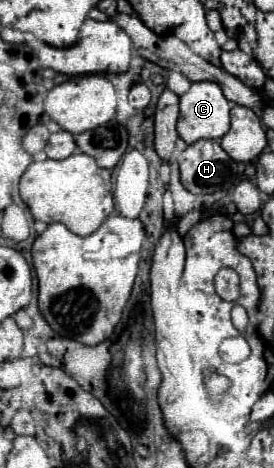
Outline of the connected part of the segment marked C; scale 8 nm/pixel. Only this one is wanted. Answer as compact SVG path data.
M200 81L180 97L178 135L186 143L198 139L220 139L230 127L230 101L222 95L218 83Z

